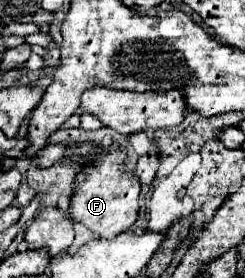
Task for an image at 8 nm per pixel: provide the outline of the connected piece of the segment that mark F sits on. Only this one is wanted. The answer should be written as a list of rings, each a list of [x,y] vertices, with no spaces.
[[[111,147],[107,153],[103,153],[101,161],[93,163],[97,167],[89,167],[85,179],[79,181],[73,189],[71,207],[69,207],[71,217],[105,239],[111,239],[111,237],[127,231],[139,215],[141,183],[135,173],[129,173],[125,169],[125,165],[123,165],[125,159],[127,159],[127,149]]]

